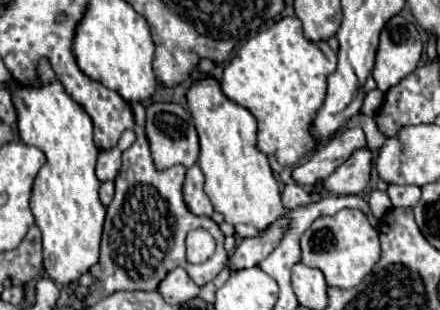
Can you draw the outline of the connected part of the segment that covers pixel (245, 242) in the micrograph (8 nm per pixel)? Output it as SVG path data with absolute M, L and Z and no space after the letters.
M280 217L280 221L274 221L268 229L264 229L264 233L260 233L260 237L242 239L236 245L236 251L230 257L228 267L232 271L238 271L238 269L258 265L264 257L272 253L272 249L276 249L276 245L280 243L280 237L284 235L284 229L288 229L288 217Z

